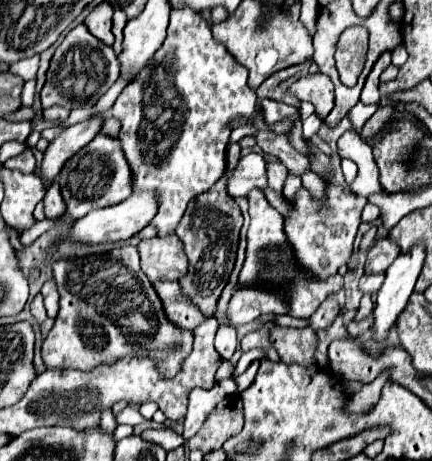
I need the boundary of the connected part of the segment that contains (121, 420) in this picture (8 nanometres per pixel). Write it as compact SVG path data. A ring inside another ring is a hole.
M127 405L115 419L117 424L129 424L133 426L146 421L139 415L139 411L135 405Z

